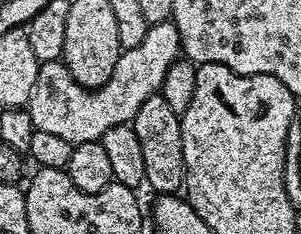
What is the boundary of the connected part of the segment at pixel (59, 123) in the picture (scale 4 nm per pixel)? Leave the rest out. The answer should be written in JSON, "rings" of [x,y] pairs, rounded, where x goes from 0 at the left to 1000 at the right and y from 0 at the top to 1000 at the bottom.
{"rings":[[[558,90],[498,115],[452,205],[409,214],[392,235],[392,269],[365,338],[316,385],[279,380],[226,308],[216,265],[136,269],[93,440],[113,551],[199,581],[249,624],[322,607],[339,594],[346,564],[359,564],[359,547],[442,526],[452,479],[465,479],[465,444],[478,444],[492,410],[535,389],[558,291],[571,291],[595,244],[591,124],[578,115],[575,90]]]}

